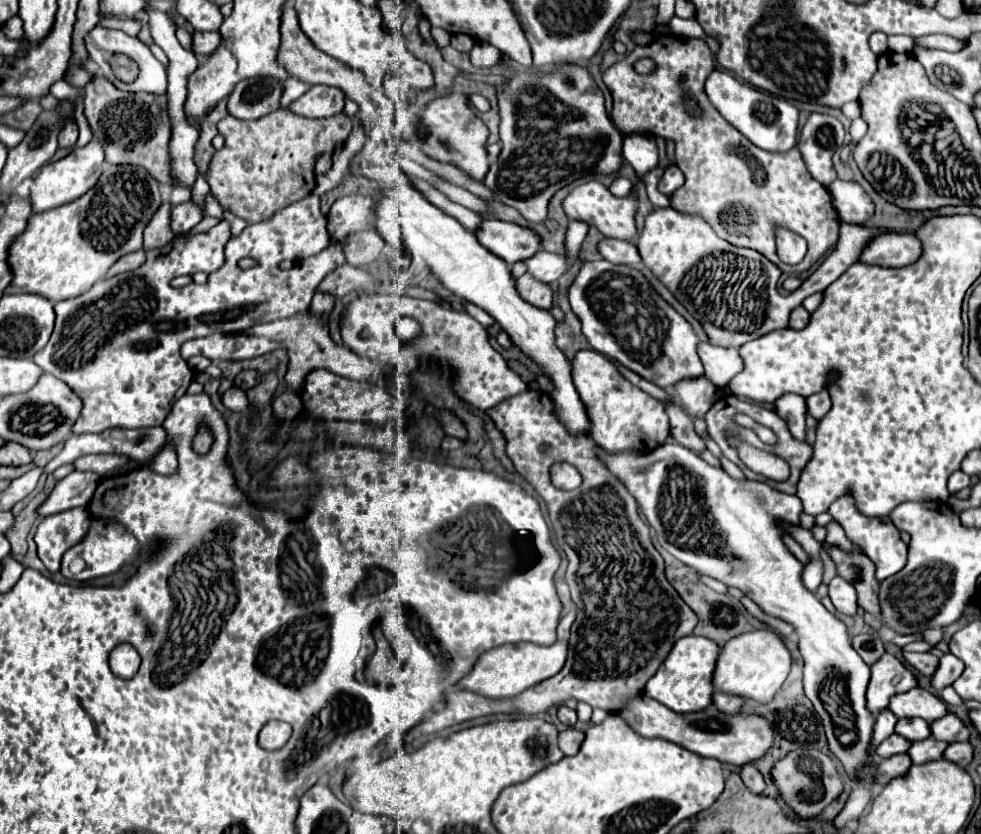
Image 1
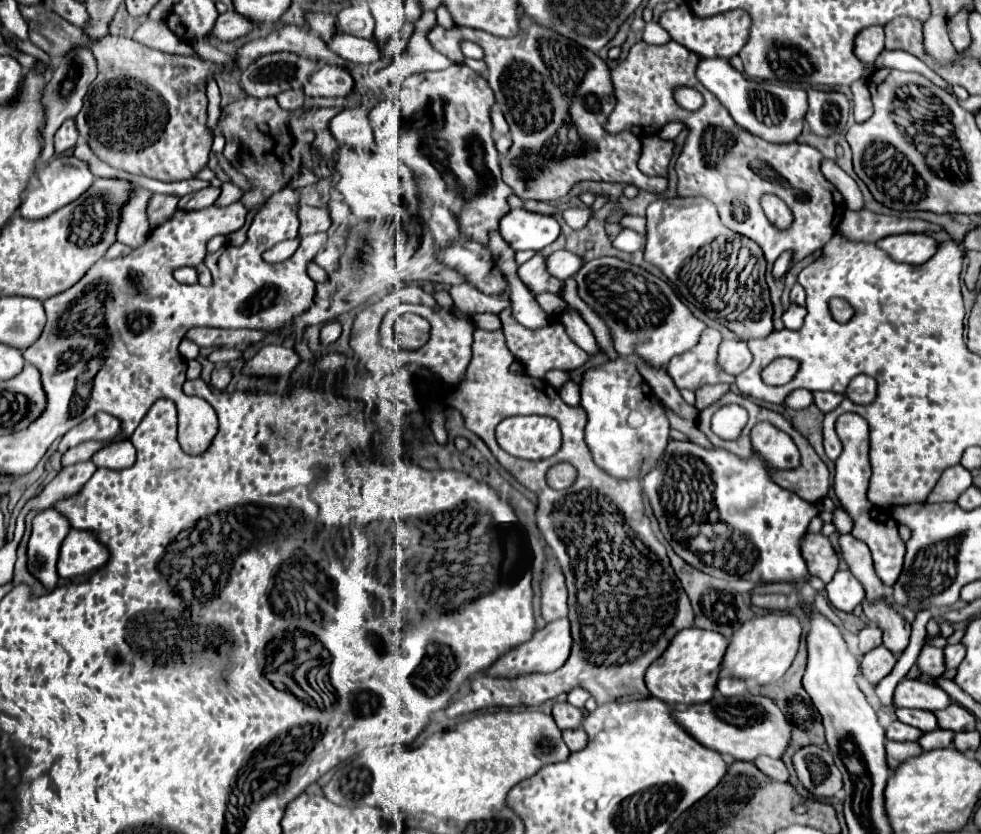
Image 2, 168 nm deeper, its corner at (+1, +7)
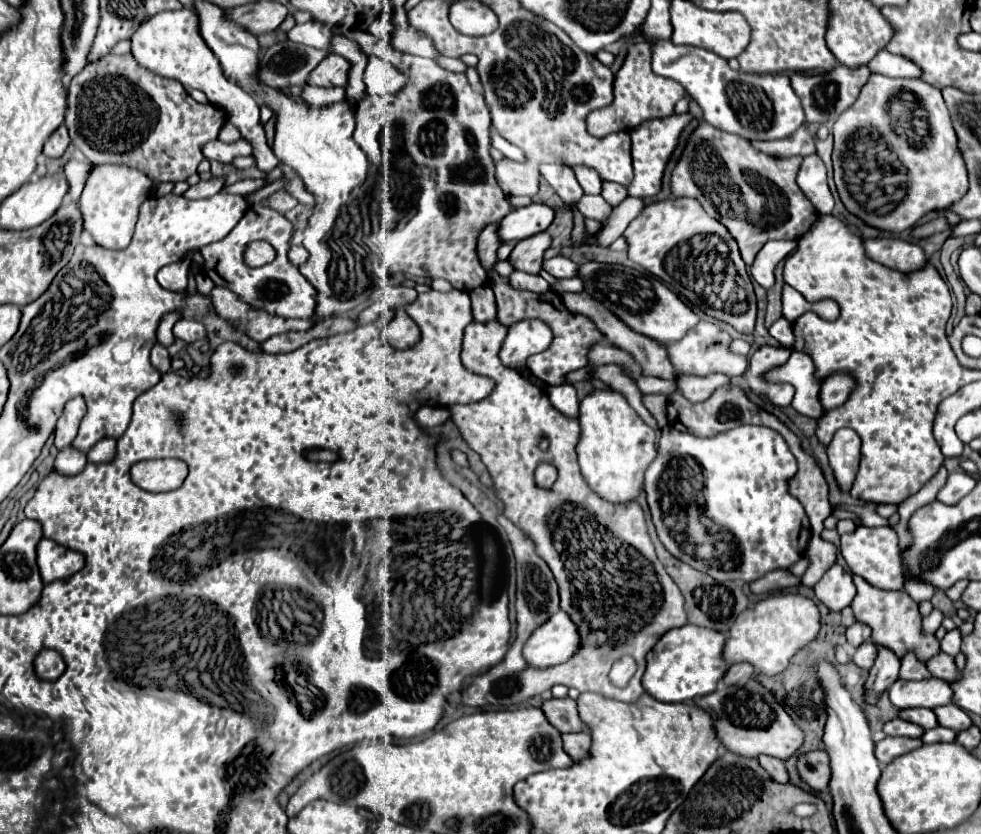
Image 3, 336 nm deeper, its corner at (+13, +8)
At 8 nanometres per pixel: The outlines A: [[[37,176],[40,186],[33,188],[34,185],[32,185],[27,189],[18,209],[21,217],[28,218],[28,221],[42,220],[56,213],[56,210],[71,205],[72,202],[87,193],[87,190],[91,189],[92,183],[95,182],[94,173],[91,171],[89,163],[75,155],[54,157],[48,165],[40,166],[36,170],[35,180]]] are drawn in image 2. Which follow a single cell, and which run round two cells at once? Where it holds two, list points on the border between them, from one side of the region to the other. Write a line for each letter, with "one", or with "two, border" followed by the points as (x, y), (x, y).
A: one

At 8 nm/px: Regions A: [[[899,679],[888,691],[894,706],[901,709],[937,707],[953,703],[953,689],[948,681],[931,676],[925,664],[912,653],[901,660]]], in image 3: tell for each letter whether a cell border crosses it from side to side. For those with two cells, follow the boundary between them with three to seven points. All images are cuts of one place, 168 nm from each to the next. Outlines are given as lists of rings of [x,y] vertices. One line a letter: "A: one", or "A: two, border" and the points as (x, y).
A: two, border (930, 675), (928, 678), (920, 680), (899, 678)

